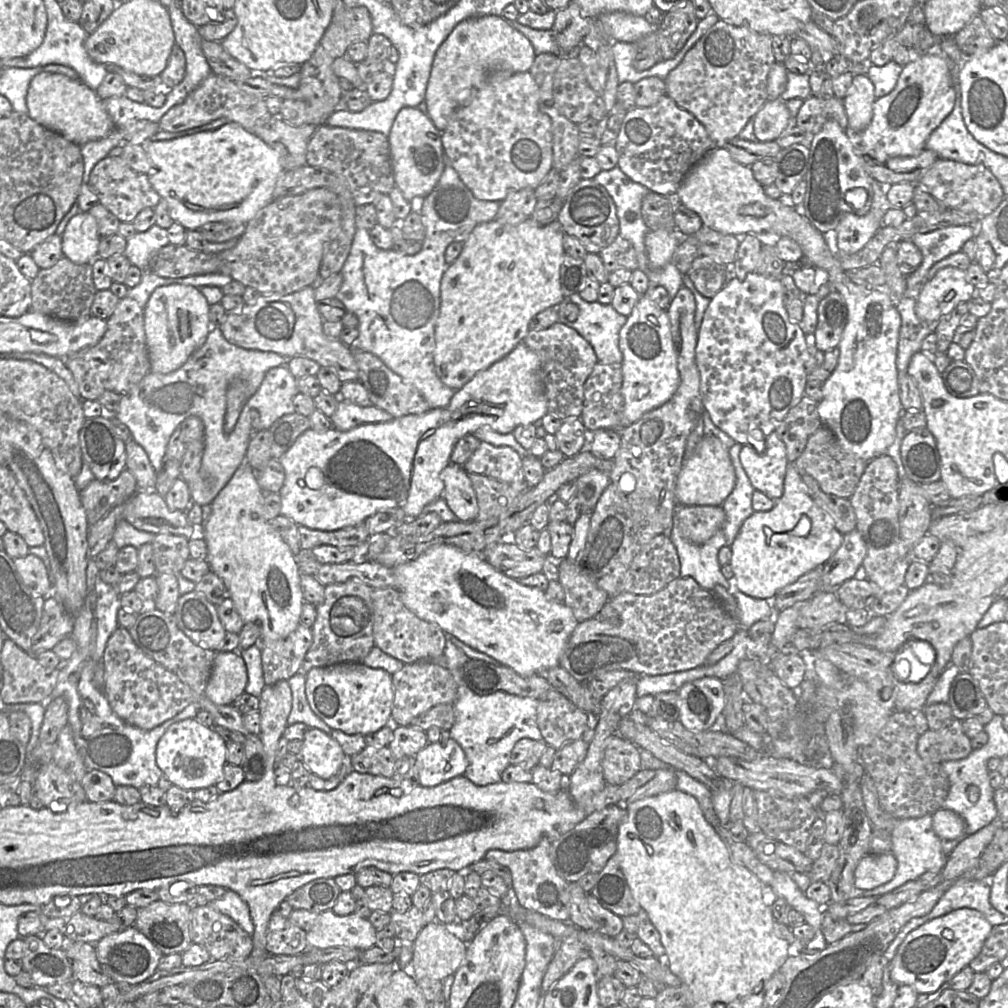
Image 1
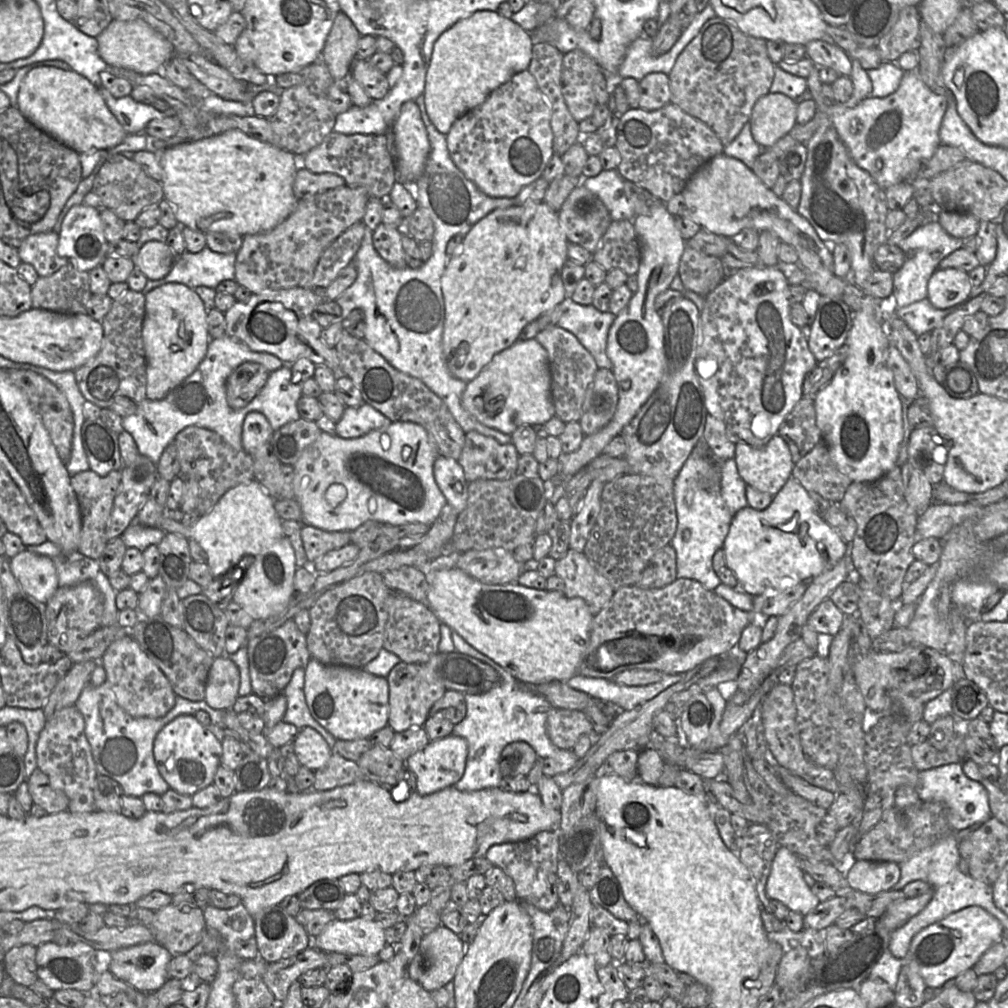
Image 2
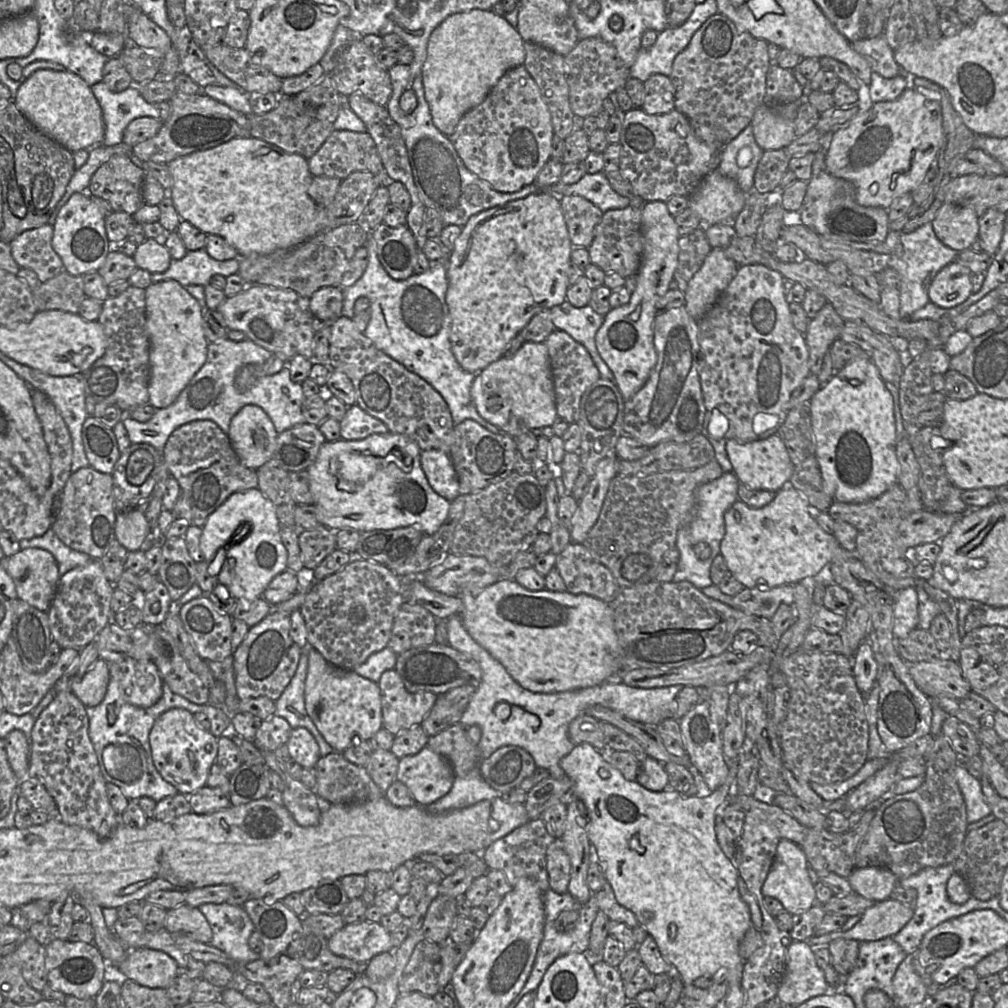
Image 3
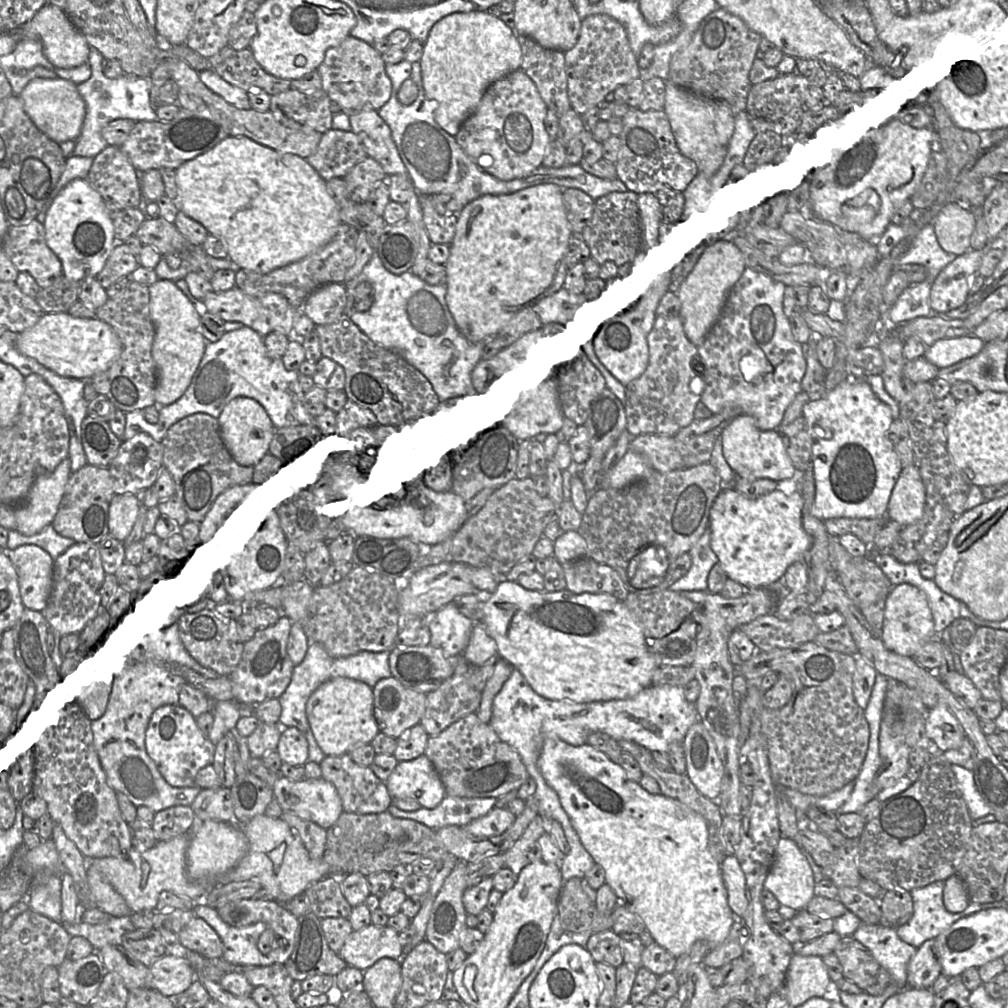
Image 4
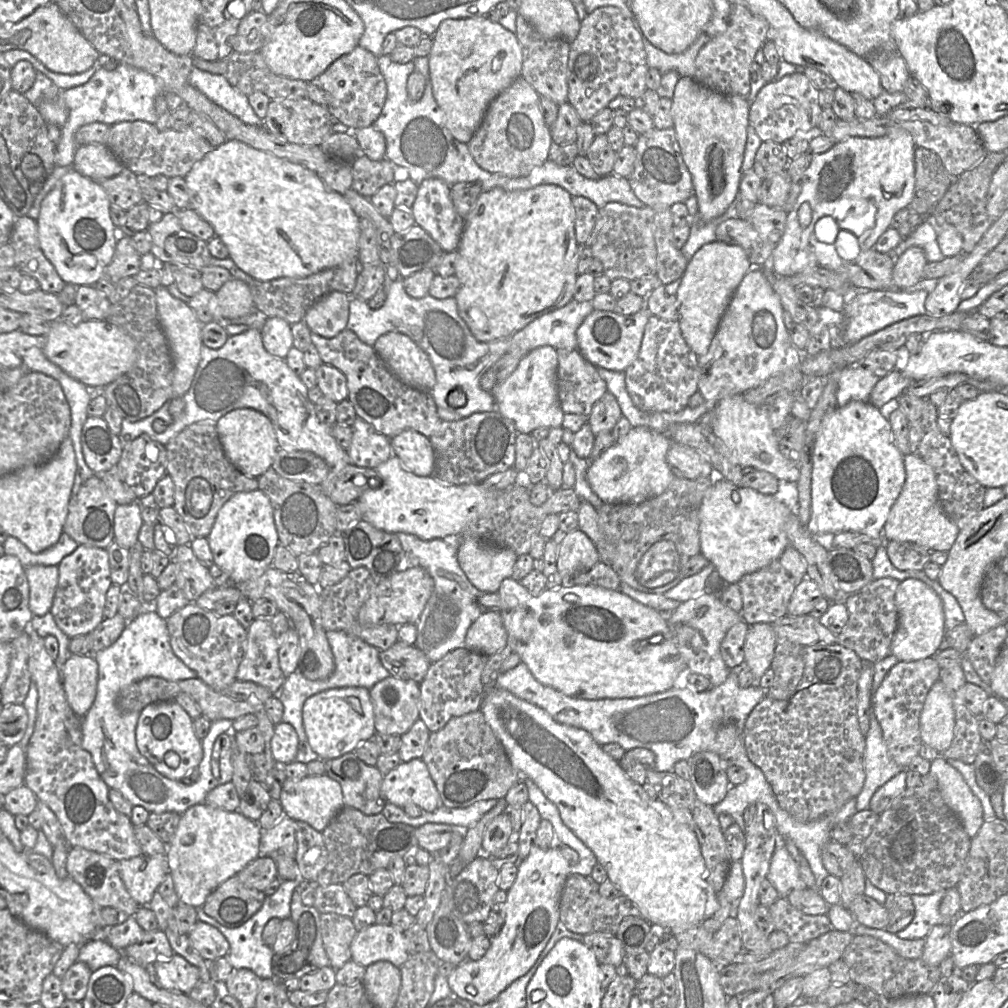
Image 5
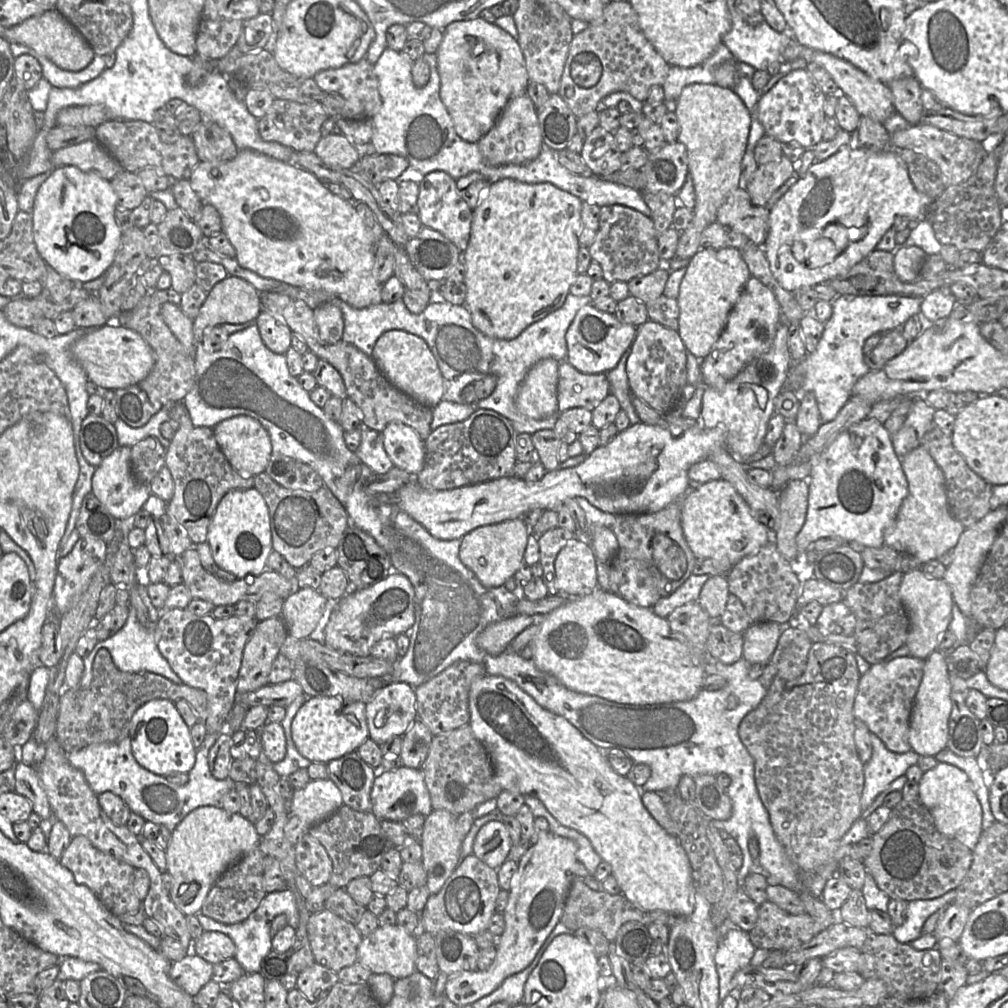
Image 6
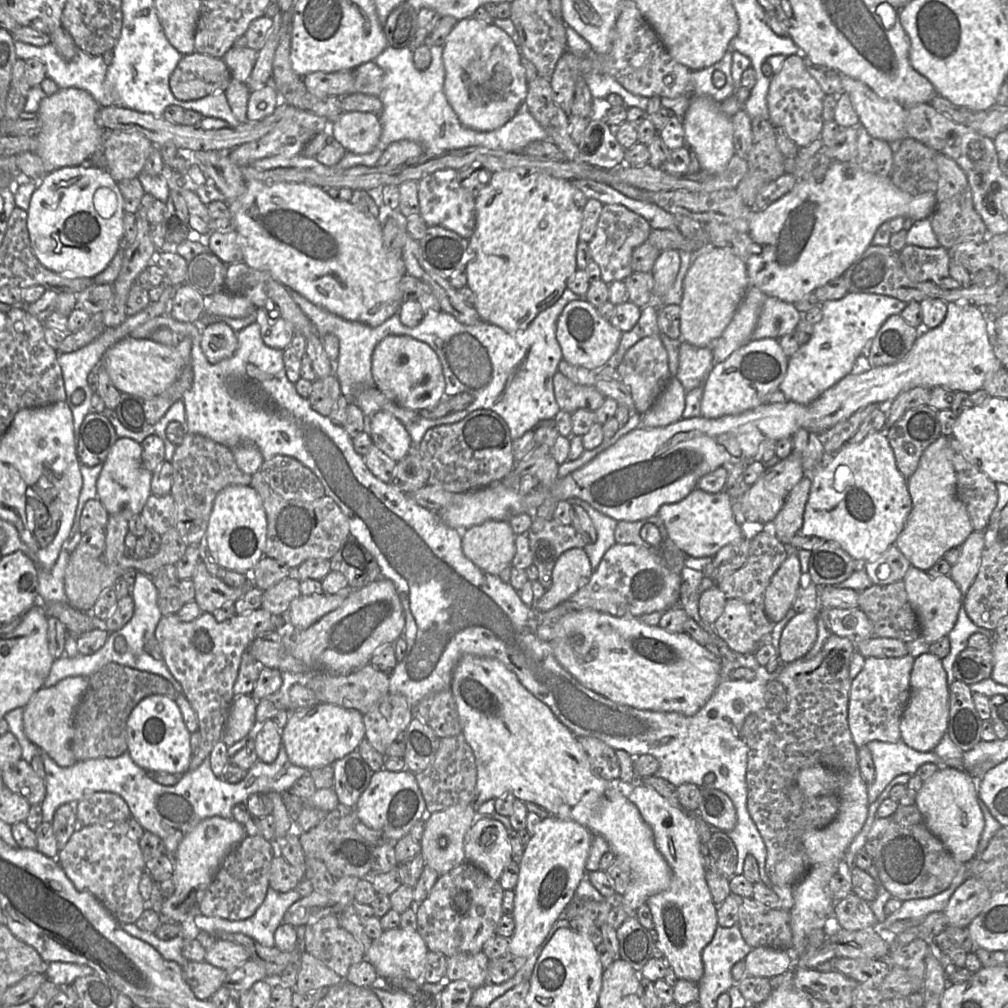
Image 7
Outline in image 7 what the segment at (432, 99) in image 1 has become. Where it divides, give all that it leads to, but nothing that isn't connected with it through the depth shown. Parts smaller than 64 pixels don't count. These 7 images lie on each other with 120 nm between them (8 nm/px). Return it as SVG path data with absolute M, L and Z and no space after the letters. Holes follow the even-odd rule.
M473 17L462 19L454 26L443 47L444 93L462 125L480 132L493 131L511 120L524 107L528 81L521 63L522 55L504 30L494 23L485 23Z

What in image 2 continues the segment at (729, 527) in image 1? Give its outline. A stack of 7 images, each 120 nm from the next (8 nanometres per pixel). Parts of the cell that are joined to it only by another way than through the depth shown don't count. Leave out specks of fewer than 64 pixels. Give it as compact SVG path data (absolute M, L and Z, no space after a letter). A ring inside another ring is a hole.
M734 458L721 463L721 495L732 516L748 506L746 486L738 473Z

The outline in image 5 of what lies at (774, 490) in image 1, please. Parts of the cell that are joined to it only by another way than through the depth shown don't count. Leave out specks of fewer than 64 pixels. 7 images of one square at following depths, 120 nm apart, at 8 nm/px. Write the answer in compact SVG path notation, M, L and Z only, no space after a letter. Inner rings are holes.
M743 394L729 396L718 401L712 408L714 421L712 433L719 439L719 451L734 465L752 467L774 475L778 480L797 482L800 469L784 457L778 446L775 431L769 420L769 406L753 405L745 401ZM767 453L771 461L765 463L760 455Z

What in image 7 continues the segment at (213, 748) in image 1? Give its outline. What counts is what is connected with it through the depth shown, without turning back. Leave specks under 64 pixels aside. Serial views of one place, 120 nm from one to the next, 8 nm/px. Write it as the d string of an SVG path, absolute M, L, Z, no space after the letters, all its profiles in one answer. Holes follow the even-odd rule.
M151 695L141 700L127 720L128 752L133 761L145 771L183 775L189 770L193 753L191 733L184 723L177 703L163 695Z

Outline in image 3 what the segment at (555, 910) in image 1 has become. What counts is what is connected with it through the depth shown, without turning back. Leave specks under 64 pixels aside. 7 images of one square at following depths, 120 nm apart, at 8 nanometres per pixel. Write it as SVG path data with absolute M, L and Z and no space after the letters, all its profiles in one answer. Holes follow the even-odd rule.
M539 818L529 821L496 840L480 854L489 869L499 870L505 874L512 887L516 885L520 878L528 877L534 880L544 893L550 889L546 852L549 845L555 840L547 832L544 820Z

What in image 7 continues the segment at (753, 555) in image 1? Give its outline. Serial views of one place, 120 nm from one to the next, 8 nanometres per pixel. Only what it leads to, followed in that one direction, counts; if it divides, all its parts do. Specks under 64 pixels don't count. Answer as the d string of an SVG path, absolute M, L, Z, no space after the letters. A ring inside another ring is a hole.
M695 488L681 501L662 505L657 515L677 547L694 558L714 557L724 546L744 537L741 525L735 520L732 501L725 491L708 493Z

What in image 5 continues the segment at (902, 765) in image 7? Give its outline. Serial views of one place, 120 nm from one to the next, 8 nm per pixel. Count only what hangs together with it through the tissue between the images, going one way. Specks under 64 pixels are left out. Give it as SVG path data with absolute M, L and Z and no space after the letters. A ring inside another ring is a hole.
M870 707L870 727L865 742L865 782L856 797L856 812L869 809L875 792L903 771L888 754L880 724Z

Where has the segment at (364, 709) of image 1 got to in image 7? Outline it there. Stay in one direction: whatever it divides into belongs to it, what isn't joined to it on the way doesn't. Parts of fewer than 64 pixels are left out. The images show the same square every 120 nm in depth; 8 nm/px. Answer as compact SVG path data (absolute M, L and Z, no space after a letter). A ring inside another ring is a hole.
M331 703L290 711L289 720L281 731L281 740L290 762L308 770L332 765L354 750L365 738L363 714Z

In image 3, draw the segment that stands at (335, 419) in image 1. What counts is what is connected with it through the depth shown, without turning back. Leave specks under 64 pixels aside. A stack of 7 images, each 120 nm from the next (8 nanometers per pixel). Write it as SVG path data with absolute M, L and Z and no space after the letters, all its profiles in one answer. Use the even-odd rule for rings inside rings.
M357 404L348 406L339 424L340 437L344 440L361 440L371 434L385 434L389 431L381 420L369 415Z

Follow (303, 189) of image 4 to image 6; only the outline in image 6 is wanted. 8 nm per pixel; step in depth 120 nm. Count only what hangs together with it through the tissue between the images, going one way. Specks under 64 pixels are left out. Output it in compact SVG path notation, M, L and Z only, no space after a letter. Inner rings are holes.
M239 150L237 156L229 161L199 162L194 168L189 178L189 182L202 203L214 206L220 213L222 232L225 233L230 243L233 245L236 251L235 259L241 267L251 270L264 278L278 280L299 288L326 291L357 309L382 303L382 285L373 276L375 245L372 242L372 236L369 230L355 209L355 201L344 200L331 193L327 188L326 183L320 181L309 171L299 168L295 164L276 160L257 151Z

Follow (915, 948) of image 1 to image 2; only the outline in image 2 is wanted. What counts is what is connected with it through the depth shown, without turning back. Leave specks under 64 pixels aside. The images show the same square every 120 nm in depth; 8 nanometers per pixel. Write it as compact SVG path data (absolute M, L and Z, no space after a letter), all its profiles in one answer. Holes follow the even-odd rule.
M969 906L917 933L911 941L904 962L922 977L927 987L937 988L963 971L973 968L979 958L1005 932L995 916L980 906Z

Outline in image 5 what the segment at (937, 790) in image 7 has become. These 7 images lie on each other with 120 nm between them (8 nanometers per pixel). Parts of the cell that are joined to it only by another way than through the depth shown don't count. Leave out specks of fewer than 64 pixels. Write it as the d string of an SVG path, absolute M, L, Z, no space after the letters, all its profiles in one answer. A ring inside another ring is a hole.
M945 758L932 761L930 773L936 777L944 801L958 816L968 836L975 837L984 823L980 800L971 791L961 773Z

